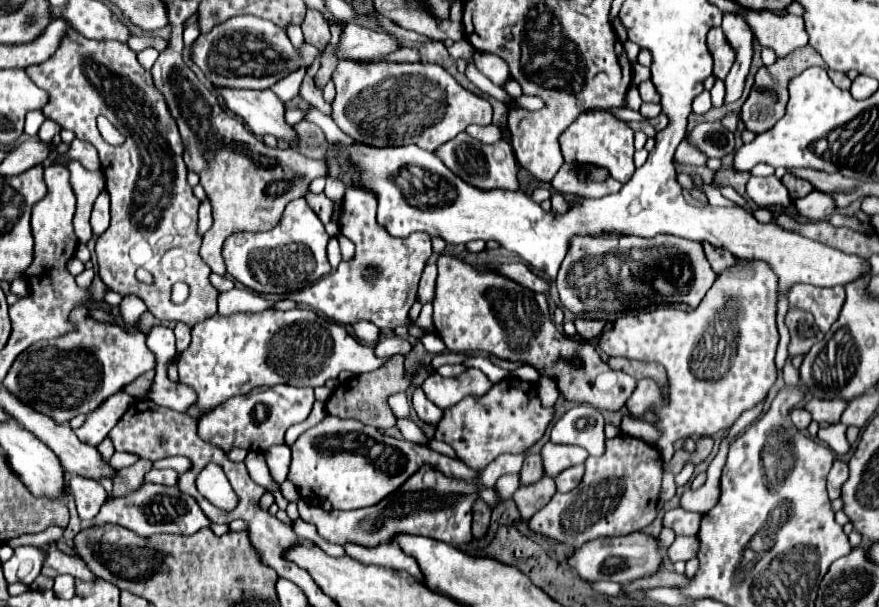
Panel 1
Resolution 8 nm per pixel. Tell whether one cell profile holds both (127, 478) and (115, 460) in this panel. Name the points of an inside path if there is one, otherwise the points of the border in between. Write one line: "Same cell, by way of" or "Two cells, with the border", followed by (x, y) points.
Two cells, with the border (118, 471), (122, 470), (123, 468), (128, 468), (129, 466), (132, 466), (133, 464), (135, 464), (135, 462), (138, 462), (140, 459)

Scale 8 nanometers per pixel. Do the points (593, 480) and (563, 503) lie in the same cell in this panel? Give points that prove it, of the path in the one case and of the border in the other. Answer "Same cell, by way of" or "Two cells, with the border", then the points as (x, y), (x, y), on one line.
Same cell, by way of (582, 496)

